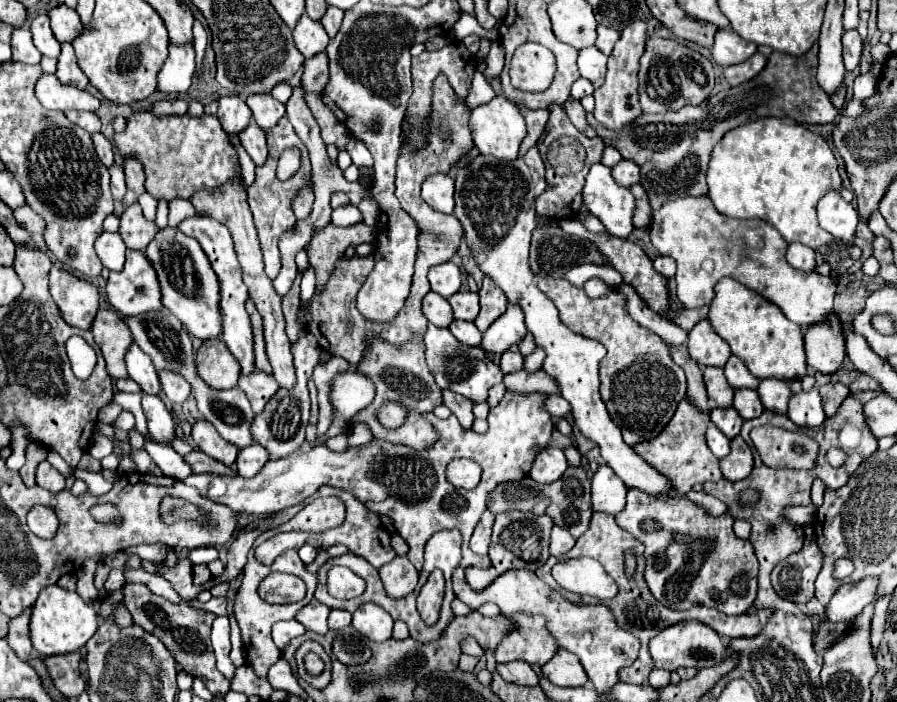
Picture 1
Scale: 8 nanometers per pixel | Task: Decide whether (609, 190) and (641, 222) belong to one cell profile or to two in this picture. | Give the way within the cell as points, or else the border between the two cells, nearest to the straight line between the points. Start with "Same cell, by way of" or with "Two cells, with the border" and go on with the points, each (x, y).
Two cells, with the border (629, 187), (635, 198), (635, 213), (633, 213), (632, 216), (632, 222), (635, 227)

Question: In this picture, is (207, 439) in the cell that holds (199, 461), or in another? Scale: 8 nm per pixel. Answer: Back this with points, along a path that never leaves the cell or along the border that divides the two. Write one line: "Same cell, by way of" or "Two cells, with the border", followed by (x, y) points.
Two cells, with the border (196, 449), (200, 449), (202, 452), (204, 452), (204, 454), (210, 456), (210, 458), (213, 458), (218, 462), (222, 462), (222, 464), (230, 466)

